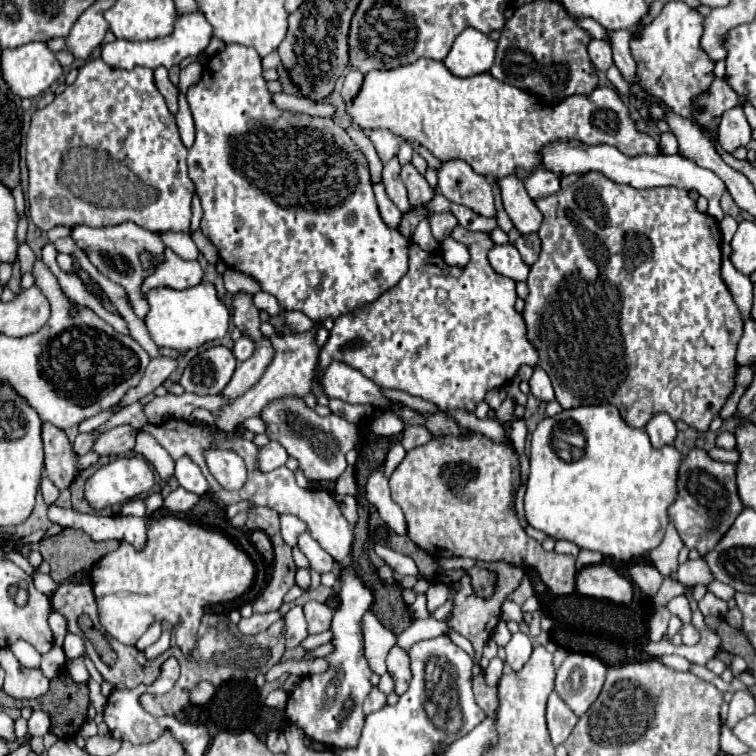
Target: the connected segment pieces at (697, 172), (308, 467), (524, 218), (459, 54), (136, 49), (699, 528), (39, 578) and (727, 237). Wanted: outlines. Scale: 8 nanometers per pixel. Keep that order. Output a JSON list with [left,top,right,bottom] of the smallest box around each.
[[540,140,726,222],[260,396,358,480],[498,174,544,234],[444,28,498,78],[102,10,212,70],[668,450,744,556],[32,568,60,594],[718,216,738,258]]

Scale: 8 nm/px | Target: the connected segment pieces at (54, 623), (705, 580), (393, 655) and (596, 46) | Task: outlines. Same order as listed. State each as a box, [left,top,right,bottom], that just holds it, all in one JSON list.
[[50,610,68,646],[674,558,714,586],[386,646,412,696],[588,40,614,72]]

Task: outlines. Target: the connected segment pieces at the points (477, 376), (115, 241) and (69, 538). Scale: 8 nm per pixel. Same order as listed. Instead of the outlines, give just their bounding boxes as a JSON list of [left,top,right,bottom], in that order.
[[318,226,538,412],[72,222,166,318],[26,528,120,582]]

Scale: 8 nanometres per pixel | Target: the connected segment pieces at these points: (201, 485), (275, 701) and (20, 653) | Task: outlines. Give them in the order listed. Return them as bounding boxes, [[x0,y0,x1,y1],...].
[[174,456,208,496],[266,690,288,710],[10,640,40,668]]

